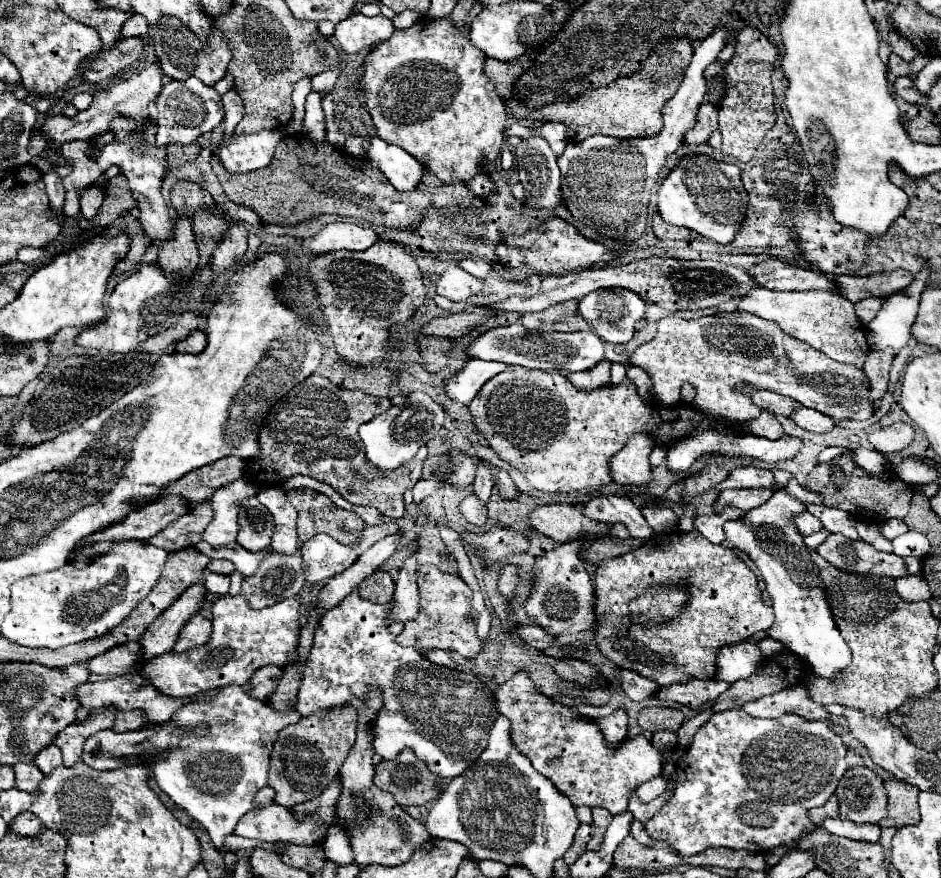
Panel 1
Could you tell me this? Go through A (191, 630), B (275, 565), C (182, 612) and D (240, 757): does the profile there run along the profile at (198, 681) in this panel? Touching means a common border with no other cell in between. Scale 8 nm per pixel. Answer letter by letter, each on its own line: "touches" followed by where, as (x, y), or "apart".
A: touches (198, 645)
B: touches (267, 606)
C: touches (158, 655)
D: touches (229, 683)

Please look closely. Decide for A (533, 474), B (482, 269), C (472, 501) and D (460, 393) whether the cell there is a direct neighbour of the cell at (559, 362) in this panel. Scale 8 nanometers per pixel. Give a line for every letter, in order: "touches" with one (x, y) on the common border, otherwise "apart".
A: touches (537, 369)
B: apart
C: apart
D: touches (489, 360)

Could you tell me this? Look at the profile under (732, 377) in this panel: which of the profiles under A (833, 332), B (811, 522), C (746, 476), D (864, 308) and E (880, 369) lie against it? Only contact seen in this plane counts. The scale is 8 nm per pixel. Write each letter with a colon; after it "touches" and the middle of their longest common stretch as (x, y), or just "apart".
A: touches (799, 339)
B: apart
C: apart
D: apart
E: touches (869, 384)

